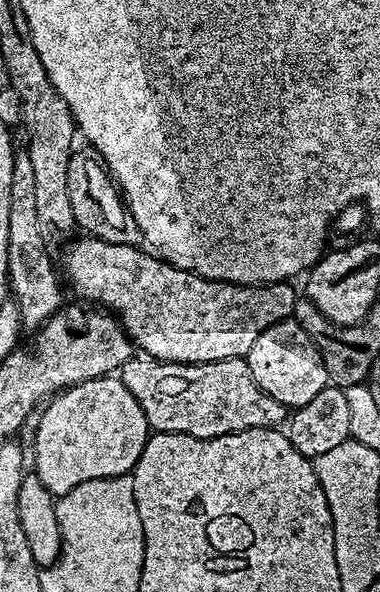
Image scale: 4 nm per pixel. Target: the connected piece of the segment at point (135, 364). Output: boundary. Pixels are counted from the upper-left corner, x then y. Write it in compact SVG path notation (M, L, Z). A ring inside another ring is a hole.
M137 354L121 367L119 378L123 386L135 394L135 402L143 406L143 414L153 432L178 432L200 440L210 440L252 428L277 428L287 420L285 405L275 402L275 398L259 387L249 369L248 359L239 356L206 364L166 364L163 360Z

